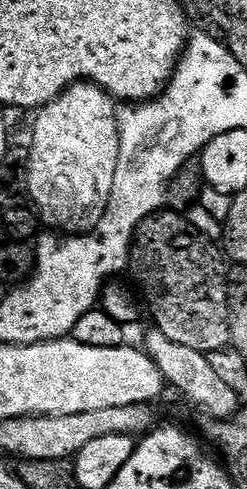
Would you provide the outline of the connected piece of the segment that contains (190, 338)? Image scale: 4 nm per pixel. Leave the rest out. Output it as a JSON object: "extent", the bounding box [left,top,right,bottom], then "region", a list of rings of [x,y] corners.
{"extent":[128,210,230,354],"region":[[[162,210],[153,213],[137,227],[133,235],[133,247],[129,250],[128,271],[133,271],[132,283],[145,295],[144,303],[147,312],[153,315],[156,331],[167,334],[171,342],[179,342],[179,346],[191,346],[191,350],[199,350],[206,354],[218,352],[221,348],[230,347],[229,338],[229,289],[227,272],[221,269],[222,253],[217,253],[218,245],[208,240],[182,213]]]}

